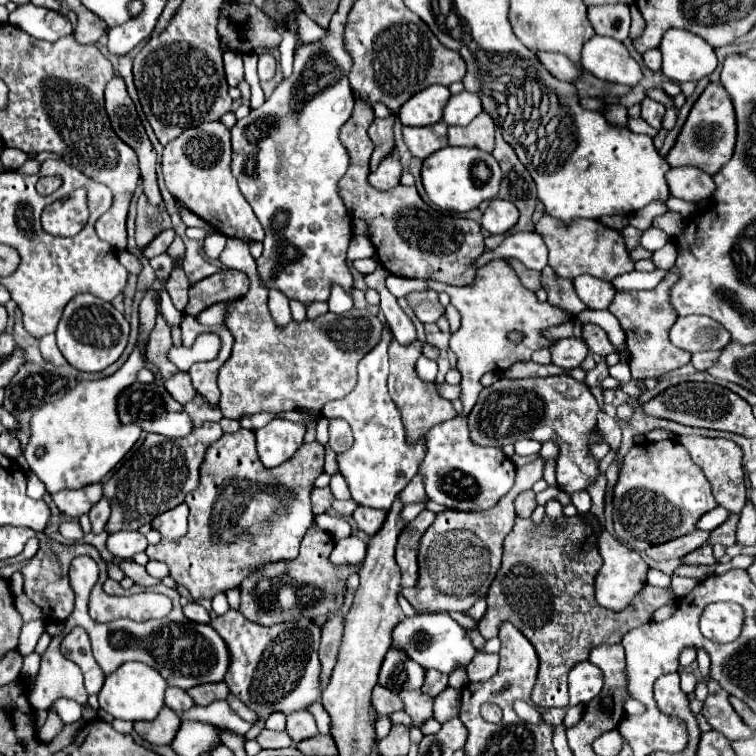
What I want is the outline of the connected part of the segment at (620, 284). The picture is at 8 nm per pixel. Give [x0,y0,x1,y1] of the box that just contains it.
[612,270,668,290]

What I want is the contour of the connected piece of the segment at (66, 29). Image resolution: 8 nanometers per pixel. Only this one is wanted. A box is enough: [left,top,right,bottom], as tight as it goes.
[10,2,72,42]

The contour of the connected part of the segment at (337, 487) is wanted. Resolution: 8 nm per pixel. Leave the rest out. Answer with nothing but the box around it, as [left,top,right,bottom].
[330,474,350,500]

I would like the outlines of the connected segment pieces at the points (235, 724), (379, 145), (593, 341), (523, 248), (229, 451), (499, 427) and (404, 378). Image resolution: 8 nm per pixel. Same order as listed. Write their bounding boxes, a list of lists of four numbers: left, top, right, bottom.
[[182,700,254,734],[368,116,394,172],[582,324,616,356],[474,232,548,270],[146,430,324,600],[468,376,598,494],[388,340,456,440]]

